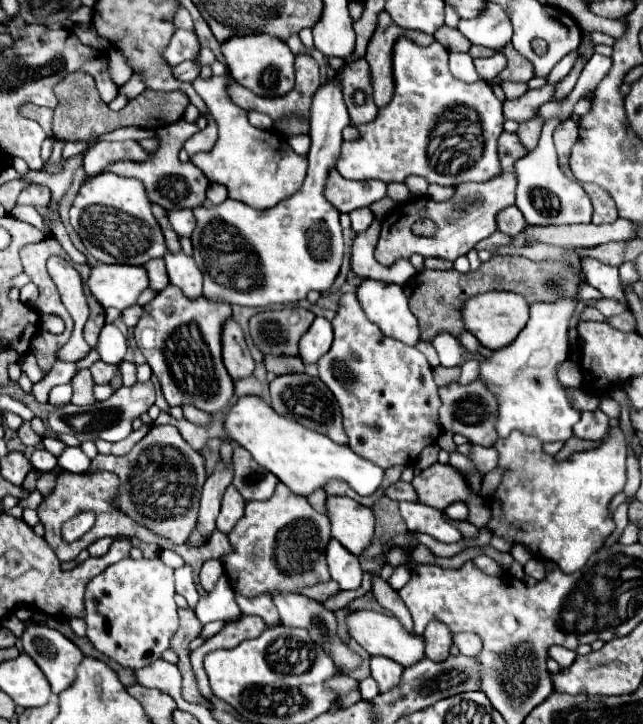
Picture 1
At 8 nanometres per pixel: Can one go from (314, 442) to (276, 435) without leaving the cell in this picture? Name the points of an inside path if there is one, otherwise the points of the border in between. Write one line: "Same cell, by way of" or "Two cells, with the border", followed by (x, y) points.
Same cell, by way of (313, 443)

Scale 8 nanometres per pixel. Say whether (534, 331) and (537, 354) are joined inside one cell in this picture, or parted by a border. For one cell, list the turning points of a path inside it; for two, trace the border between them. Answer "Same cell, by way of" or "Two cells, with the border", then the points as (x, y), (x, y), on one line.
Same cell, by way of (541, 345)

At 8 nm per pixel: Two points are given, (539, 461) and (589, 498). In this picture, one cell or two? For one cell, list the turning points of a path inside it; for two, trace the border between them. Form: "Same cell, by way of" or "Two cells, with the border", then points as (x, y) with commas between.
Same cell, by way of (559, 483)

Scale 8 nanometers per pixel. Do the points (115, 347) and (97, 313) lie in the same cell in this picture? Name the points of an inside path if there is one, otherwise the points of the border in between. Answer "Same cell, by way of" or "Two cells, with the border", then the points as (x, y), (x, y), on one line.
Two cells, with the border (93, 346), (97, 345), (99, 334), (101, 333), (103, 326), (105, 326), (106, 324)

